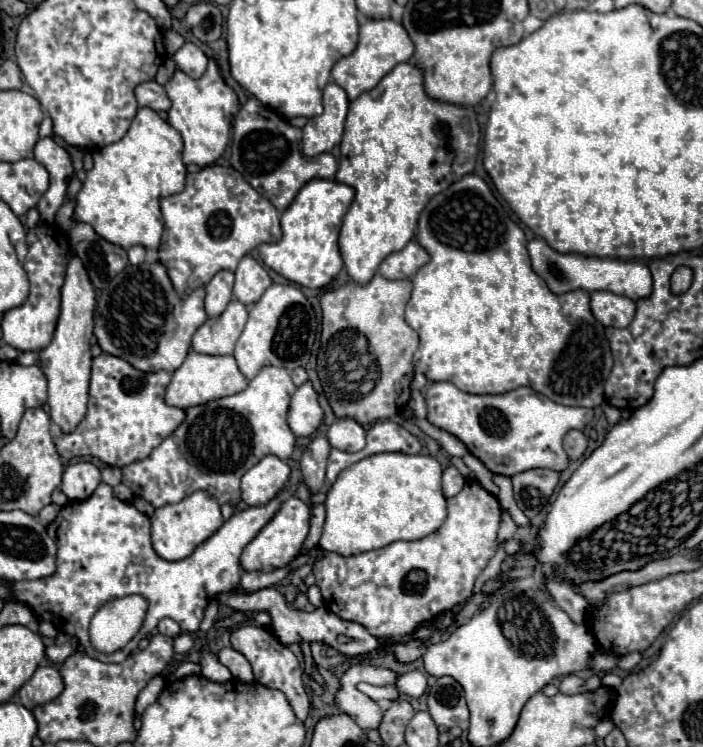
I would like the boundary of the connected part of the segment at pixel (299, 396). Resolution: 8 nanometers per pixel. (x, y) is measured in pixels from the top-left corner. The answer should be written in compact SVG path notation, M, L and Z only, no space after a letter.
M302 384L290 400L288 426L296 436L312 436L322 422L322 408L312 384Z

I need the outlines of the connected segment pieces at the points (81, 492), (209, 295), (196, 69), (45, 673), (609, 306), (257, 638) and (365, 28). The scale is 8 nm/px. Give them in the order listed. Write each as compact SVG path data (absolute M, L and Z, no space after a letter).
M76 462L64 470L60 490L70 500L84 500L90 498L90 494L96 490L98 484L100 484L100 470L90 462Z
M222 270L206 284L206 314L220 316L228 302L232 300L232 286L234 286L234 272Z
M186 42L178 52L174 52L172 60L190 78L200 78L206 72L206 64L208 64L206 54L192 42Z
M44 664L20 688L18 698L20 698L22 706L26 706L28 710L34 710L36 706L54 700L62 690L64 690L64 684L62 684L58 668L52 664Z
M606 290L592 294L590 308L598 322L602 322L604 326L614 326L614 328L628 326L628 322L632 322L636 314L636 304L630 298L624 298Z
M260 626L238 628L236 632L232 632L230 642L232 642L232 648L238 650L240 654L244 654L246 660L250 662L252 672L254 672L254 680L260 682L262 686L272 686L276 690L284 690L288 702L292 702L292 708L294 708L296 716L300 720L306 720L308 710L310 710L310 700L308 700L308 696L304 692L302 668L300 668L296 656L286 646L282 646L268 628L260 628Z
M364 20L360 24L360 40L358 40L358 48L336 62L336 66L332 68L332 80L346 90L348 100L358 98L360 94L372 90L394 66L402 64L402 62L410 62L414 56L414 44L408 38L404 26L400 26L400 22L394 20Z

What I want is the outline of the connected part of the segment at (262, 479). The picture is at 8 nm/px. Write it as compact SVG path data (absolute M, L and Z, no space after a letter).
M266 456L242 478L242 500L248 506L264 506L276 498L290 478L290 466L276 458Z

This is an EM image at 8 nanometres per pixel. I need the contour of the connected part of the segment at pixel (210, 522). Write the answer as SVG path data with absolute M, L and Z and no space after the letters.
M202 490L190 494L178 504L168 504L158 508L150 520L152 520L152 544L156 554L172 562L188 558L194 552L194 548L202 544L206 538L210 538L224 522L216 498L212 498L208 492Z

